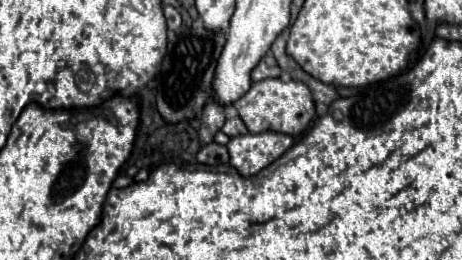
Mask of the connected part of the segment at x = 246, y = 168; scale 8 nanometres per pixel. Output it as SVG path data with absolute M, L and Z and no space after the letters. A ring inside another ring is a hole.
M264 131L264 133L246 133L232 137L228 147L230 153L230 165L238 169L240 175L252 177L266 169L266 165L272 165L286 149L290 149L294 139L284 133Z

